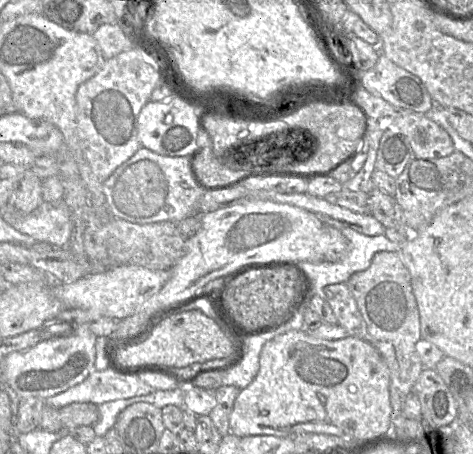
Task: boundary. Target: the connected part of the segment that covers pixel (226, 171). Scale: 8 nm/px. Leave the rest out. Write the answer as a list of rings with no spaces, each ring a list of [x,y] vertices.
[[[209,138],[209,145],[199,149],[192,158],[192,170],[197,181],[206,189],[221,188],[238,183],[245,175],[250,173],[241,173],[225,166],[217,156],[215,156]]]

